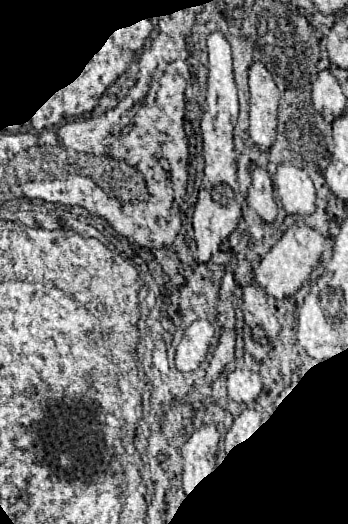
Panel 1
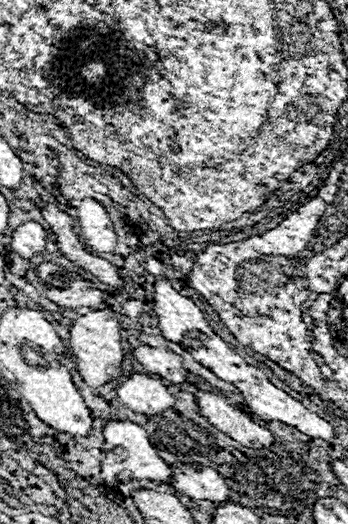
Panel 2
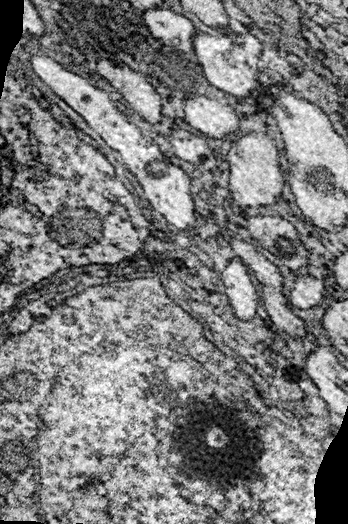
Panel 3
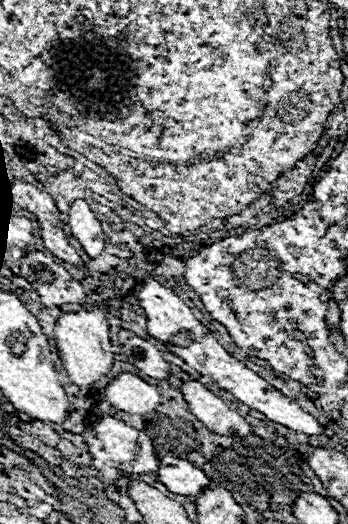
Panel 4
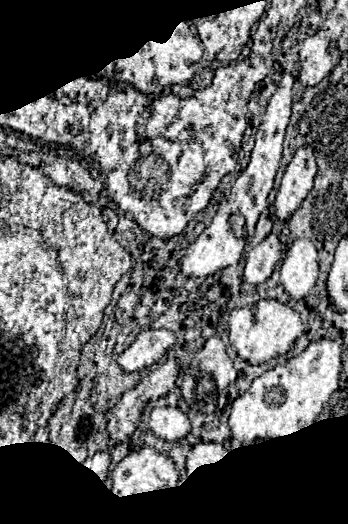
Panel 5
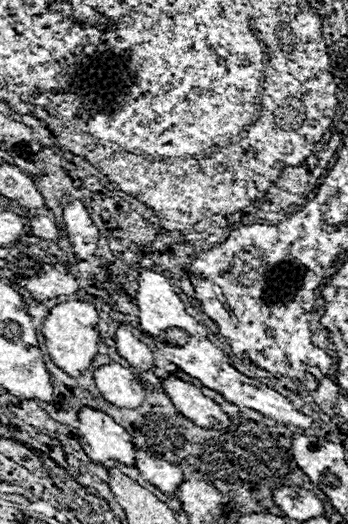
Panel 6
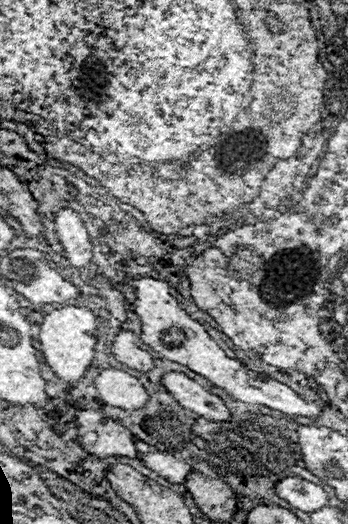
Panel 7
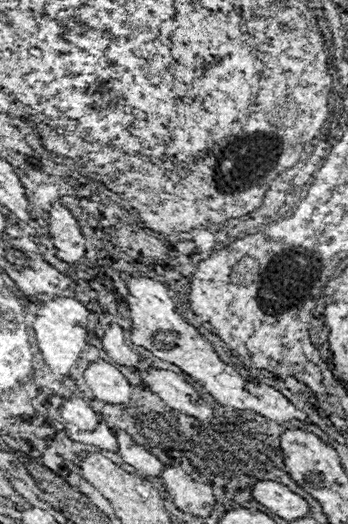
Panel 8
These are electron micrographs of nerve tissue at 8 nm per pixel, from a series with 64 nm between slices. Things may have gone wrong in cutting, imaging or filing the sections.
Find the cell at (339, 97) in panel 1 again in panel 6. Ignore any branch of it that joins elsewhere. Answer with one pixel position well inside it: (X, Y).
(167, 477)

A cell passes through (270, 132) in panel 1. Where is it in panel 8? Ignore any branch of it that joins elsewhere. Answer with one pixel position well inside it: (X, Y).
(178, 394)

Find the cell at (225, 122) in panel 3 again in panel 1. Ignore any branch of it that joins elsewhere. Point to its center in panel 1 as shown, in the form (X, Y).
(296, 189)

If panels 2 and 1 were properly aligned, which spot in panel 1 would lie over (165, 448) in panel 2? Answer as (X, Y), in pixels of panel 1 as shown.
(325, 148)

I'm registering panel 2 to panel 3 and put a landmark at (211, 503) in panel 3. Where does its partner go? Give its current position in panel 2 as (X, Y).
(89, 5)

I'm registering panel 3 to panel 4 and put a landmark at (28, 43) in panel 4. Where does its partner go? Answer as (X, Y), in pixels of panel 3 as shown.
(278, 481)

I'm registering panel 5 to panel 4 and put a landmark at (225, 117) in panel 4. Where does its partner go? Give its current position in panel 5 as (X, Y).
(14, 250)

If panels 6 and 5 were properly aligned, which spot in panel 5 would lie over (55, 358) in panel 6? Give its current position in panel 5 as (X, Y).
(287, 353)

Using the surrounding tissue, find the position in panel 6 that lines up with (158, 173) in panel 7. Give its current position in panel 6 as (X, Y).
(165, 168)

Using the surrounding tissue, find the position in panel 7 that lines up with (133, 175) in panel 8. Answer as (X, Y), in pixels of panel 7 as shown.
(133, 179)

